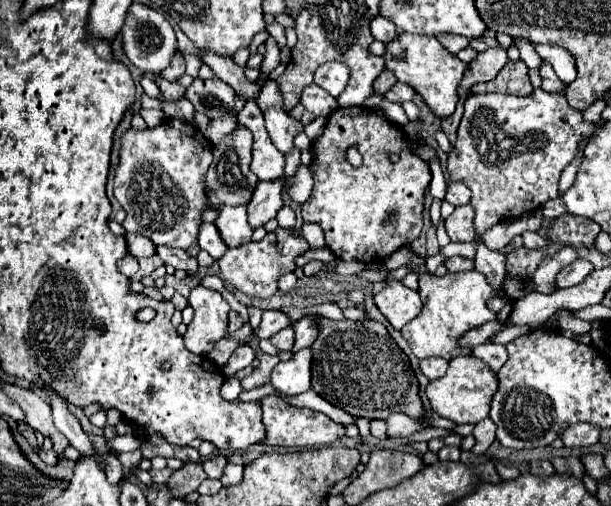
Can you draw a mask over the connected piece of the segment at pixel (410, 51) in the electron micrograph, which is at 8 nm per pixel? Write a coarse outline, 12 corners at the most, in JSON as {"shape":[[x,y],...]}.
{"shape":[[401,34],[385,66],[441,120],[469,68],[437,38]]}

